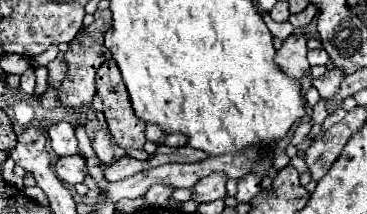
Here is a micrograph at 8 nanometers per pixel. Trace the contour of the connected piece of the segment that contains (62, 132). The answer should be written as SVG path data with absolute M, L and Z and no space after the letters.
M58 122L48 130L50 146L58 156L74 156L78 154L78 142L74 136L74 126L68 122Z

